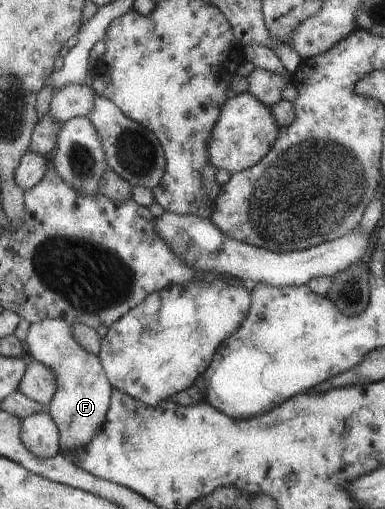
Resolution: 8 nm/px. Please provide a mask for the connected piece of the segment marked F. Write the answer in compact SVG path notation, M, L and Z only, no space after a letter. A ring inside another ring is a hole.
M47 318L30 324L25 345L29 359L47 364L54 369L58 381L58 393L49 404L49 412L58 423L60 429L60 444L63 452L71 452L78 448L85 448L94 441L98 431L105 429L108 411L110 410L114 385L110 382L102 359L98 354L87 351L76 339L72 325L63 318Z

